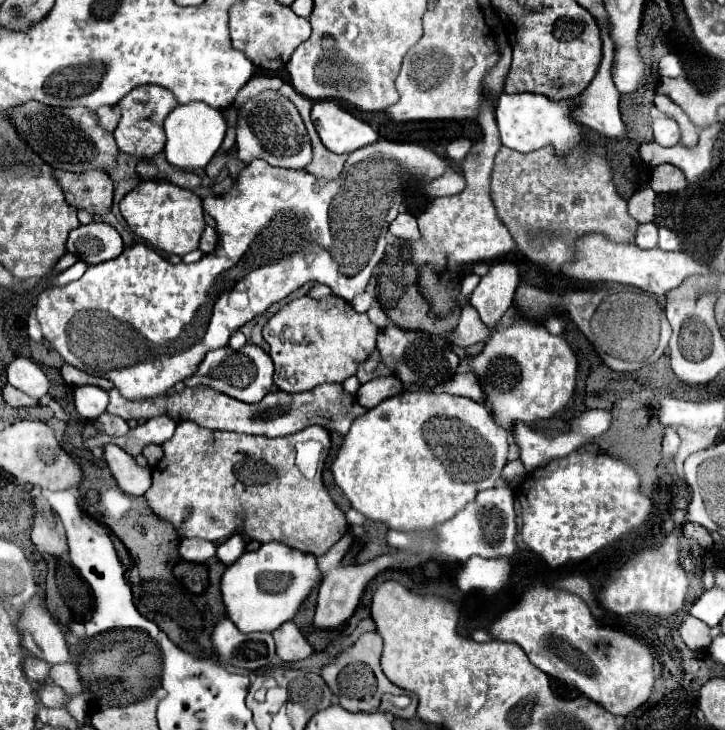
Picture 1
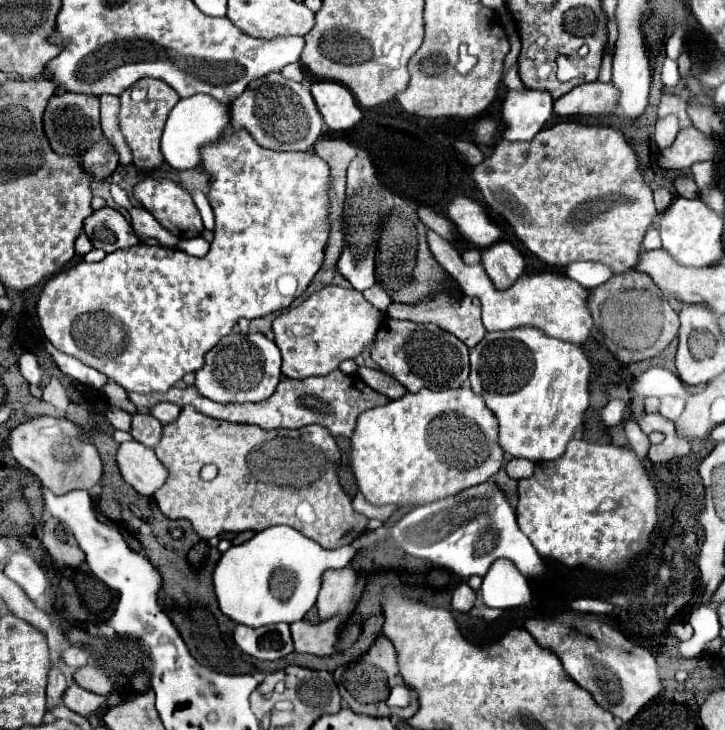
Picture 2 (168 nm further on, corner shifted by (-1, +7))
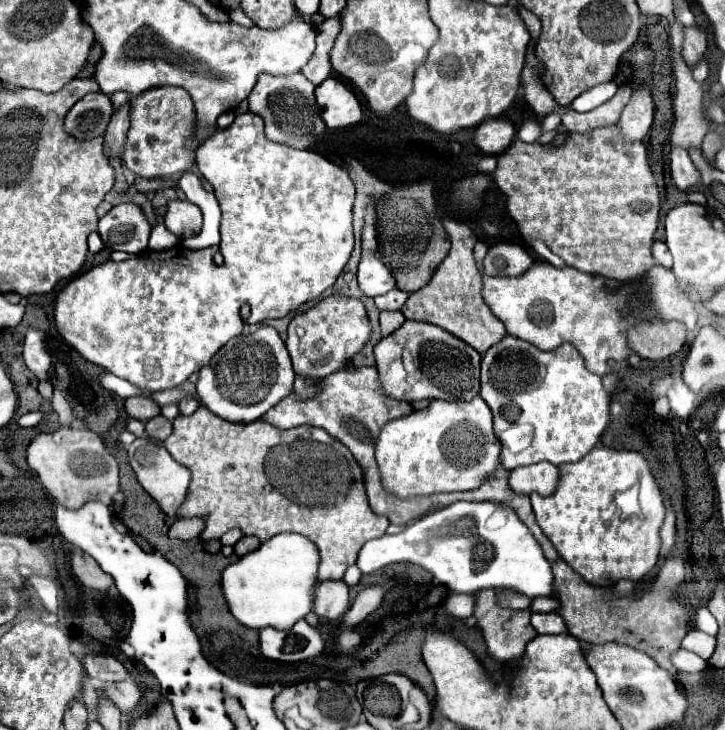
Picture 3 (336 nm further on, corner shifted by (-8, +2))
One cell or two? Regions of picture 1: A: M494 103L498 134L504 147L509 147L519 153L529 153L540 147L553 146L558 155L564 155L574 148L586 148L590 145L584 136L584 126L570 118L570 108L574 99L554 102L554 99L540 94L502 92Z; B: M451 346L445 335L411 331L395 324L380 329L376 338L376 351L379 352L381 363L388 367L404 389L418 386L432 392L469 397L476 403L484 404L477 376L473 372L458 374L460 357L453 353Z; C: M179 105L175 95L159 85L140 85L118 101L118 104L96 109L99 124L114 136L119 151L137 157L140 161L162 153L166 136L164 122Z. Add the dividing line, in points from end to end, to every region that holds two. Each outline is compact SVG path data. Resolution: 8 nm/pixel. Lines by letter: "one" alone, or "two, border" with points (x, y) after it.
A: one
B: two, border (457, 374), (448, 381), (436, 385), (432, 390)
C: two, border (118, 104), (120, 117), (113, 133)

